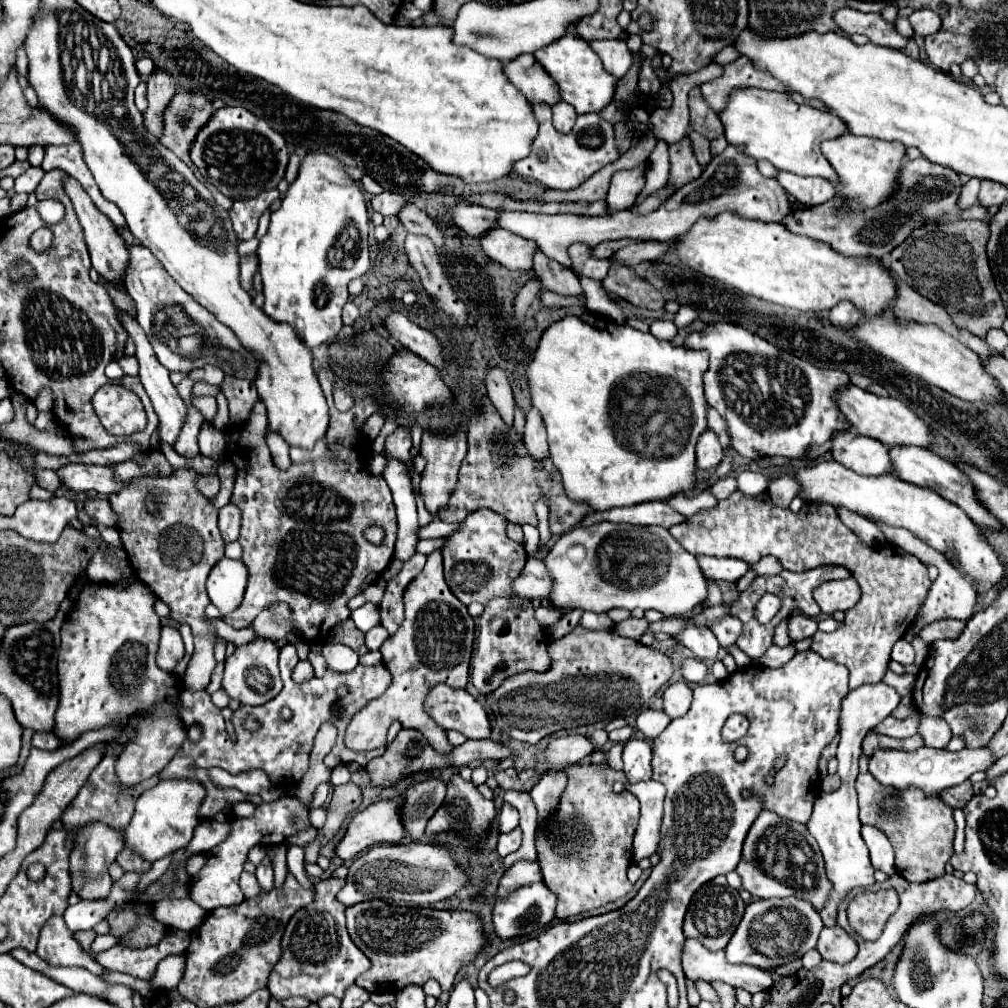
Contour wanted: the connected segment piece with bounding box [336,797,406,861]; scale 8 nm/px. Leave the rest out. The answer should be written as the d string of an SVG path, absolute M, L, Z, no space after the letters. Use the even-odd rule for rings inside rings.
M394 797L390 801L372 803L364 811L358 811L352 817L344 837L336 845L336 855L348 861L366 847L378 843L400 843L406 833L398 817L398 805L398 797Z

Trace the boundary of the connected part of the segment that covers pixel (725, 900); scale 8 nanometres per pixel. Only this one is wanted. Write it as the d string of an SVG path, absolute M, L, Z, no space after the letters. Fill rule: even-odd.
M724 875L714 877L712 881L704 883L692 897L692 903L686 911L686 919L684 919L684 935L686 937L694 937L698 941L702 941L702 945L706 945L708 949L724 949L734 933L734 929L738 927L738 921L742 919L746 905L740 897L738 891L730 889L730 885L726 883Z

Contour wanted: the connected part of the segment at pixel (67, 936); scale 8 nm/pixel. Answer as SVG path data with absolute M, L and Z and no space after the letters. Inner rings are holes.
M50 917L40 933L36 955L52 965L82 965L94 975L104 971L102 965L92 961L92 957L82 951L80 943L74 941L72 931L66 927L62 917Z

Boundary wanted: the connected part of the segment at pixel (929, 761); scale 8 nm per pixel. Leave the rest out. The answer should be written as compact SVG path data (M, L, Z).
M920 747L916 751L878 749L868 759L868 771L882 785L890 785L894 789L914 787L922 789L928 795L940 795L942 791L966 781L974 771L986 771L994 761L996 759L990 755L988 749L962 749L962 751L930 749L930 747Z

